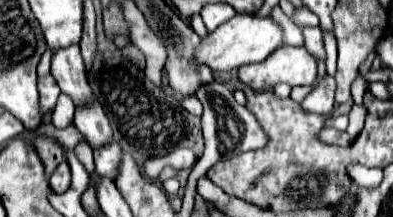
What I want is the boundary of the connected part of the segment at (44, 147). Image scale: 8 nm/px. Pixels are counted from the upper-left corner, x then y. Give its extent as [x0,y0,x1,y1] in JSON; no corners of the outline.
[33,136,63,176]

